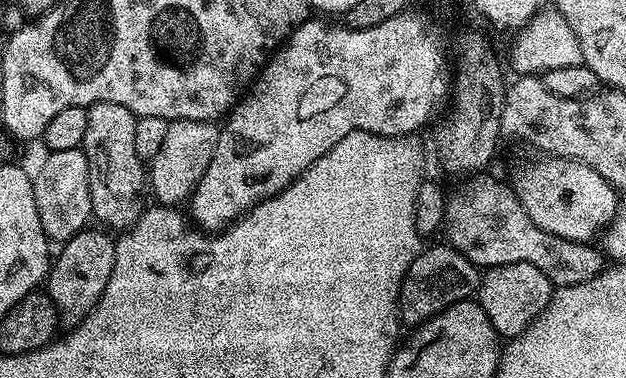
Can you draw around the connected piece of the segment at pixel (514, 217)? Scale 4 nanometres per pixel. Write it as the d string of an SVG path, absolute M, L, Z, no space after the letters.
M487 174L482 178L474 179L472 181L474 183L469 185L467 190L454 197L452 195L446 203L443 225L443 230L447 232L448 236L446 239L469 262L473 262L478 268L529 262L552 280L554 287L557 288L586 282L604 270L607 260L598 247L595 249L595 246L590 243L563 240L562 237L547 233L545 229L539 228L526 214L526 210L516 196L516 191L510 185L509 187L503 186L489 176L491 175Z

